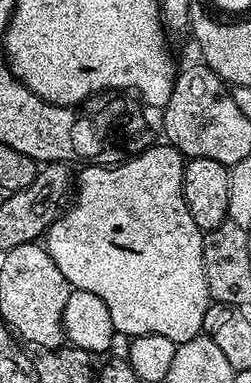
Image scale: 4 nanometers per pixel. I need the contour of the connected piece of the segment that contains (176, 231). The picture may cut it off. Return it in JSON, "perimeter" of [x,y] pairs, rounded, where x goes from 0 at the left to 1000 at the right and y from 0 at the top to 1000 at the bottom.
{"perimeter":[[[665,371],[614,376],[578,384],[490,423],[450,426],[442,431],[450,439],[426,439],[414,423],[367,423],[323,436],[335,441],[311,449],[311,488],[295,530],[251,564],[231,567],[191,593],[183,645],[199,674],[215,674],[215,695],[231,695],[231,705],[247,705],[247,726],[263,726],[263,736],[283,742],[299,760],[355,762],[390,778],[406,778],[406,789],[422,789],[422,809],[438,809],[438,841],[454,841],[466,867],[482,867],[510,880],[562,877],[566,872],[645,872],[713,901],[737,896],[749,885],[801,875],[813,864],[813,822],[837,791],[813,687],[805,684],[813,608],[797,603],[789,580],[773,580],[773,569],[757,569],[757,538],[741,538],[741,517],[725,496],[741,426],[733,399],[713,397]]]}

